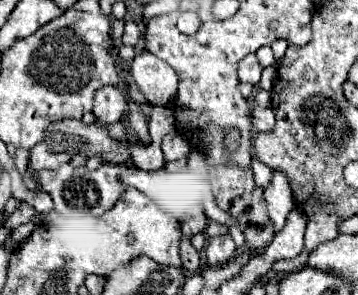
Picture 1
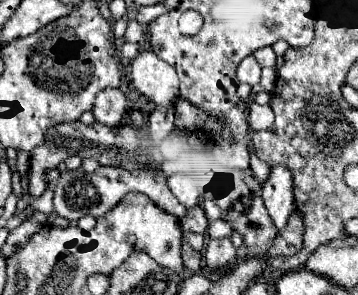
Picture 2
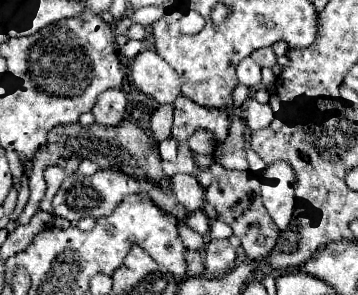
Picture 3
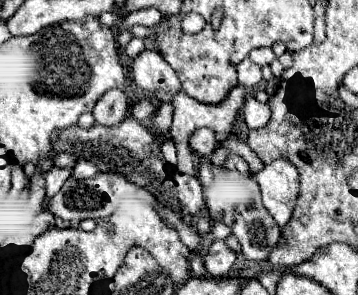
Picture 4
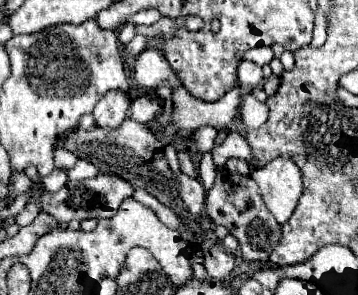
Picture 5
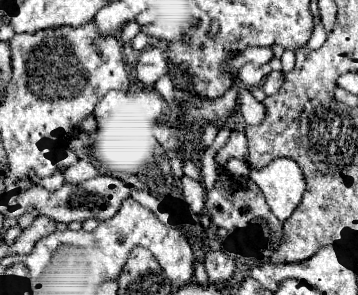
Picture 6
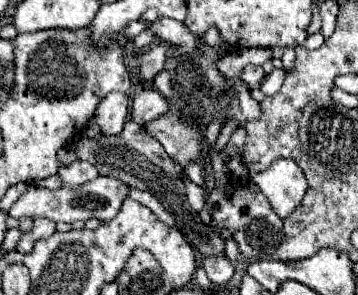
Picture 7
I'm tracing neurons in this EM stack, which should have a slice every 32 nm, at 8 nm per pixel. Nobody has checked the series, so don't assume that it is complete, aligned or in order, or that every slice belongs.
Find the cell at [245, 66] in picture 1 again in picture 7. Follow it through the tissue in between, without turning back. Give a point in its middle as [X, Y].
[253, 74]

